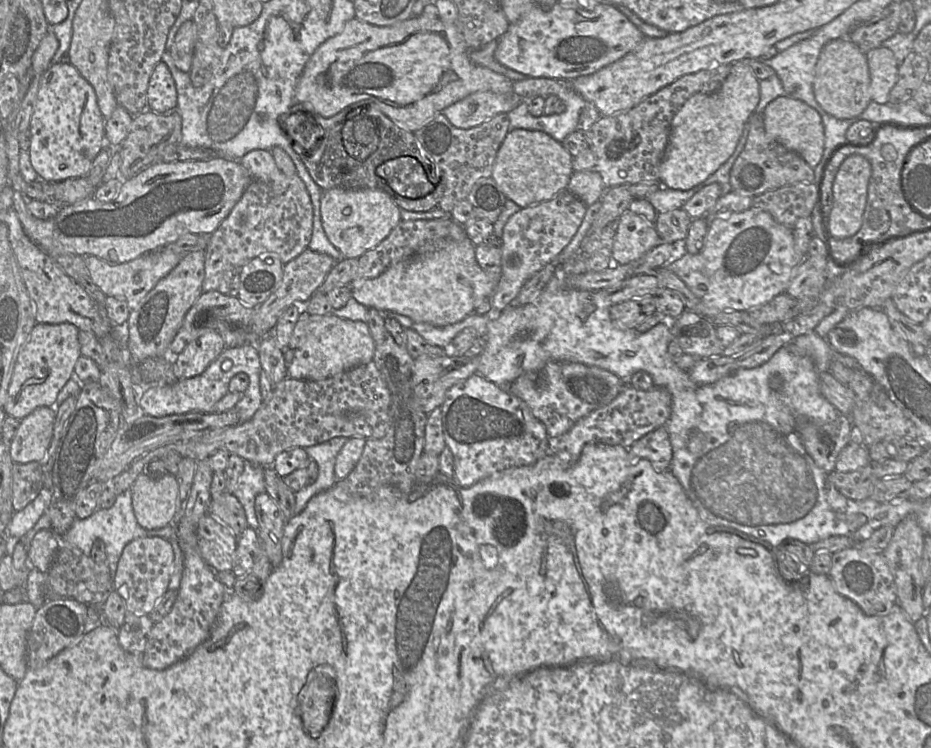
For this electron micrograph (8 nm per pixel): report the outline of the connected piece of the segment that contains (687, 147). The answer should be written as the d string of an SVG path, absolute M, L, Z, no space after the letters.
M747 63L731 64L730 72L720 89L714 93L692 95L673 117L669 140L659 168L659 184L673 190L687 191L707 180L734 153L743 128L760 99L759 80Z

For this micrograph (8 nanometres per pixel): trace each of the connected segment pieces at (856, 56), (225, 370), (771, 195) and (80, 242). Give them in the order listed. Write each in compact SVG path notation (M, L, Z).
M849 39L831 41L822 49L815 66L813 91L817 103L829 115L848 121L859 118L872 101L870 83L866 53Z
M246 344L236 348L225 350L206 368L195 377L176 380L166 385L151 385L144 382L136 383L134 369L133 389L138 397L138 404L142 412L151 417L164 417L169 415L181 415L186 413L213 413L215 404L229 393L229 382L237 374L244 373L249 377L247 389L242 393L241 400L234 410L238 416L238 424L252 419L263 403L260 391L259 379L262 373L259 354L254 344Z
M799 182L755 196L752 207L769 213L778 223L792 229L800 218L811 217L814 207L820 202L816 183Z
M215 158L210 161L184 161L170 163L154 163L141 171L136 176L122 183L117 197L111 202L99 202L93 197L83 201L63 206L63 208L52 218L42 220L34 217L27 209L20 192L14 192L14 201L18 218L22 224L23 230L28 238L33 241L38 247L44 250L63 250L67 253L76 254L82 257L96 256L112 264L122 264L129 262L140 256L161 250L167 245L177 241L185 234L196 234L210 236L221 224L221 222L229 215L233 207L240 200L243 193L251 183L252 179L249 172L237 160L227 160L224 158Z

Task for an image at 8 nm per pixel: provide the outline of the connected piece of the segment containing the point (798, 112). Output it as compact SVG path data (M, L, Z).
M783 95L771 101L765 107L762 116L768 135L799 154L813 169L820 163L824 153L824 127L816 110L800 100Z

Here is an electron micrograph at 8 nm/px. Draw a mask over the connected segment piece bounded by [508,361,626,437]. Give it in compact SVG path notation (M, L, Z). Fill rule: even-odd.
M553 361L538 373L519 376L509 386L508 392L526 403L544 424L549 437L558 437L589 412L610 403L625 388L625 383L616 374L597 366Z

